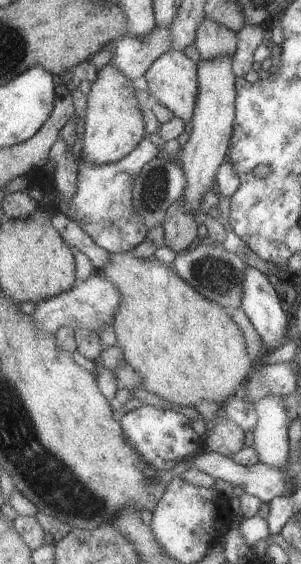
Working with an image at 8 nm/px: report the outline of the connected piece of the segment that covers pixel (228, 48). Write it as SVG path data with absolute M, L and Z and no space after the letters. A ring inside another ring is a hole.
M204 16L204 22L196 30L196 50L201 60L210 60L218 56L233 56L238 48L238 33L216 20Z

